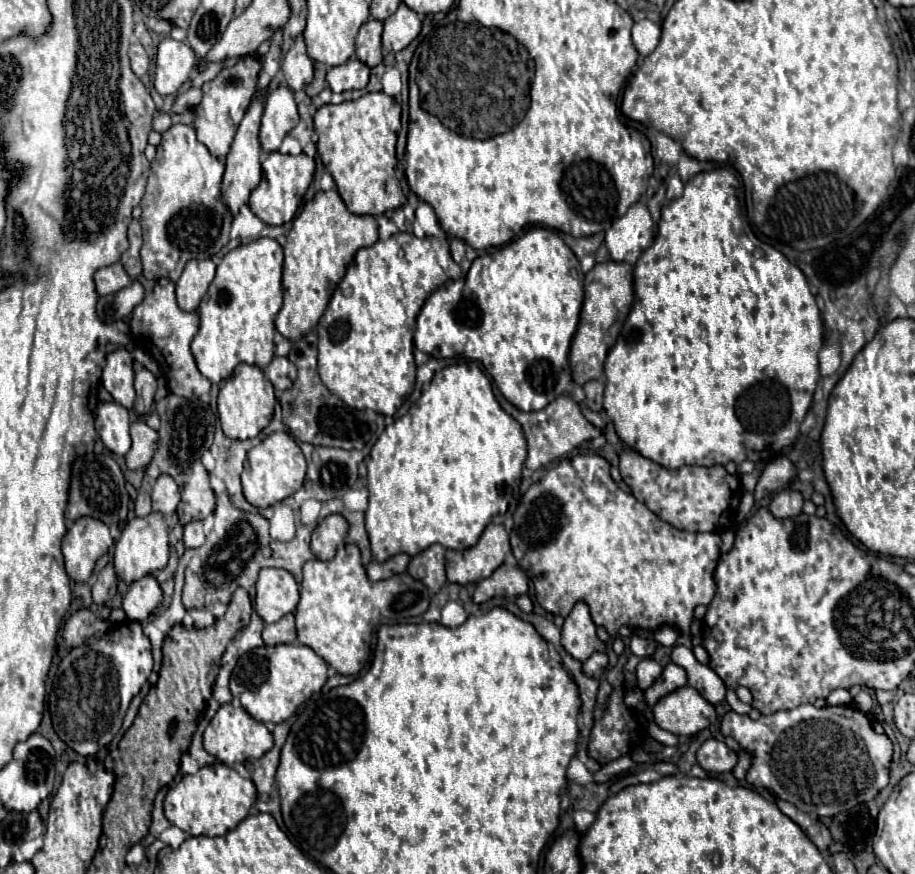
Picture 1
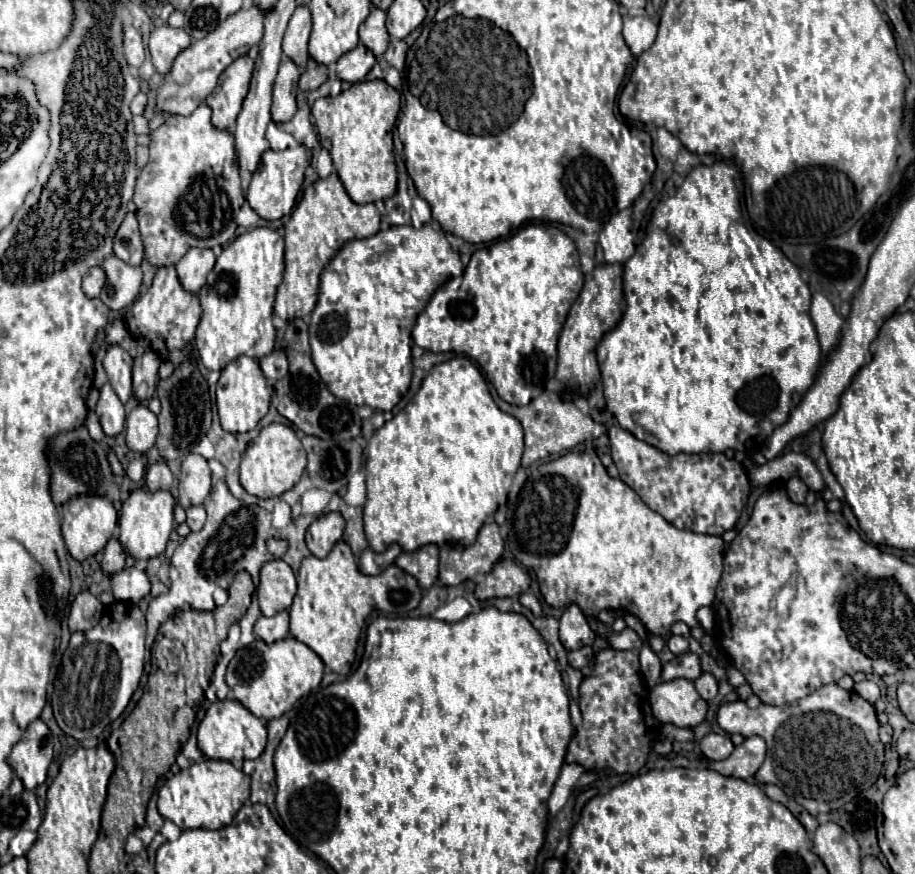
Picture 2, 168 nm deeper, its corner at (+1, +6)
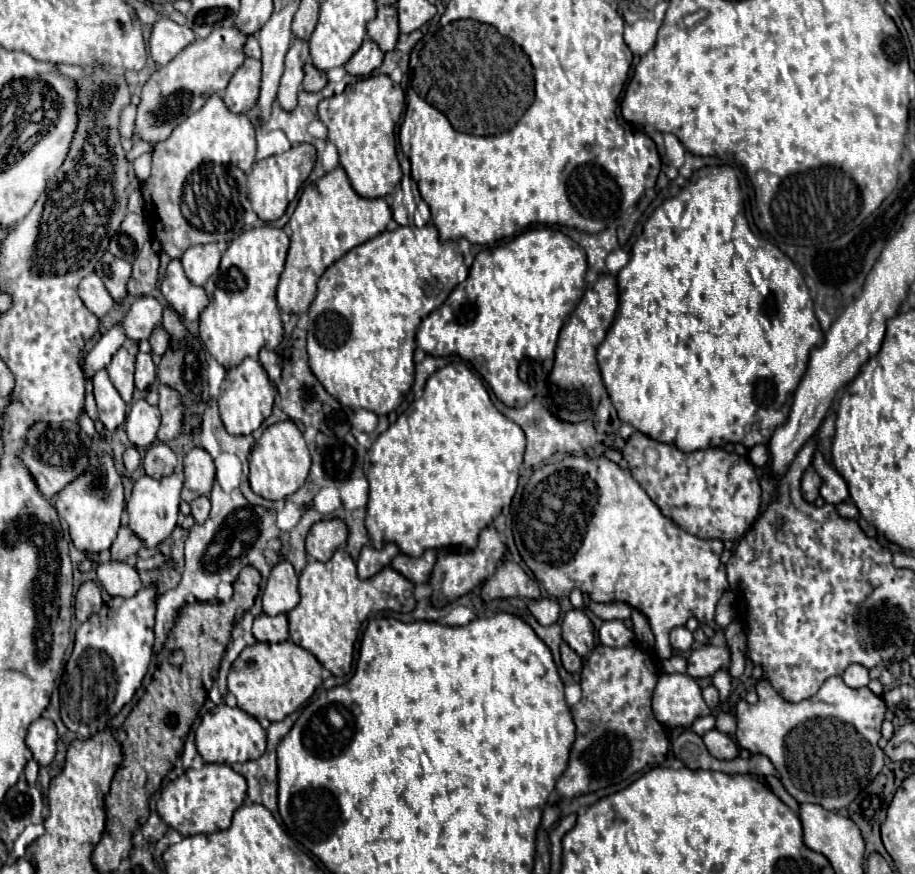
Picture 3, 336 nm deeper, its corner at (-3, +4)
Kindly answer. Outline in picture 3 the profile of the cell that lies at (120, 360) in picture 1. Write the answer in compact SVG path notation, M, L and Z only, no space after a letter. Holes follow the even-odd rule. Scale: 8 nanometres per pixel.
M119 348L111 364L107 366L109 378L125 402L131 402L133 398L133 390L135 390L133 370L135 370L135 356L131 356L125 348Z

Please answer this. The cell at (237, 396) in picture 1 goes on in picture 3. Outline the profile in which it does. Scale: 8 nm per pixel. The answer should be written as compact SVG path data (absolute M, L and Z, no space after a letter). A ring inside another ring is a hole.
M245 358L239 366L229 368L221 384L221 396L219 396L219 412L227 432L235 436L255 432L263 424L263 420L272 413L273 398L275 398L275 386L269 380L265 368L261 368L259 360Z

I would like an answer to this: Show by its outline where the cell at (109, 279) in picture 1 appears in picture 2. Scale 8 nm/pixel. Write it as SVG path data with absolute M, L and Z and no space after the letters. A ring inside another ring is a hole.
M99 266L91 268L91 270L83 276L83 292L85 292L89 298L99 298L103 284L105 284L105 272L103 272Z

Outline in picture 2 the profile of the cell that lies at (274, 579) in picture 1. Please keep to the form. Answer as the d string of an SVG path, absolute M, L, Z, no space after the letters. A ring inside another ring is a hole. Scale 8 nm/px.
M271 560L261 568L261 582L257 588L257 598L261 612L273 616L281 610L287 610L293 602L297 584L295 574L283 560Z

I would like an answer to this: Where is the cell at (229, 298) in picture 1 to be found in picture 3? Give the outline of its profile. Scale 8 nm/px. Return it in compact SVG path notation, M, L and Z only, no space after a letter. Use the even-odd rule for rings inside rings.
M273 226L251 228L237 236L221 258L209 306L199 318L199 338L207 352L223 366L233 368L243 358L257 358L261 348L275 350L283 340L283 326L275 290L285 266L289 236Z

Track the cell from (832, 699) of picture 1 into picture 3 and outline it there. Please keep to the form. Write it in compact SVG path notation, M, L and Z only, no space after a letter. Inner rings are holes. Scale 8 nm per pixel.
M853 664L849 666L845 672L843 672L843 682L849 686L849 688L861 688L861 686L867 686L869 682L869 674L867 674L867 668L859 666L859 664Z

